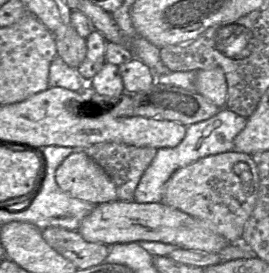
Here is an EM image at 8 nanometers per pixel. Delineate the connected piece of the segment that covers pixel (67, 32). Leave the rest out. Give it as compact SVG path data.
M72 25L61 26L52 34L55 39L57 57L60 57L68 66L77 69L86 57L86 40Z

